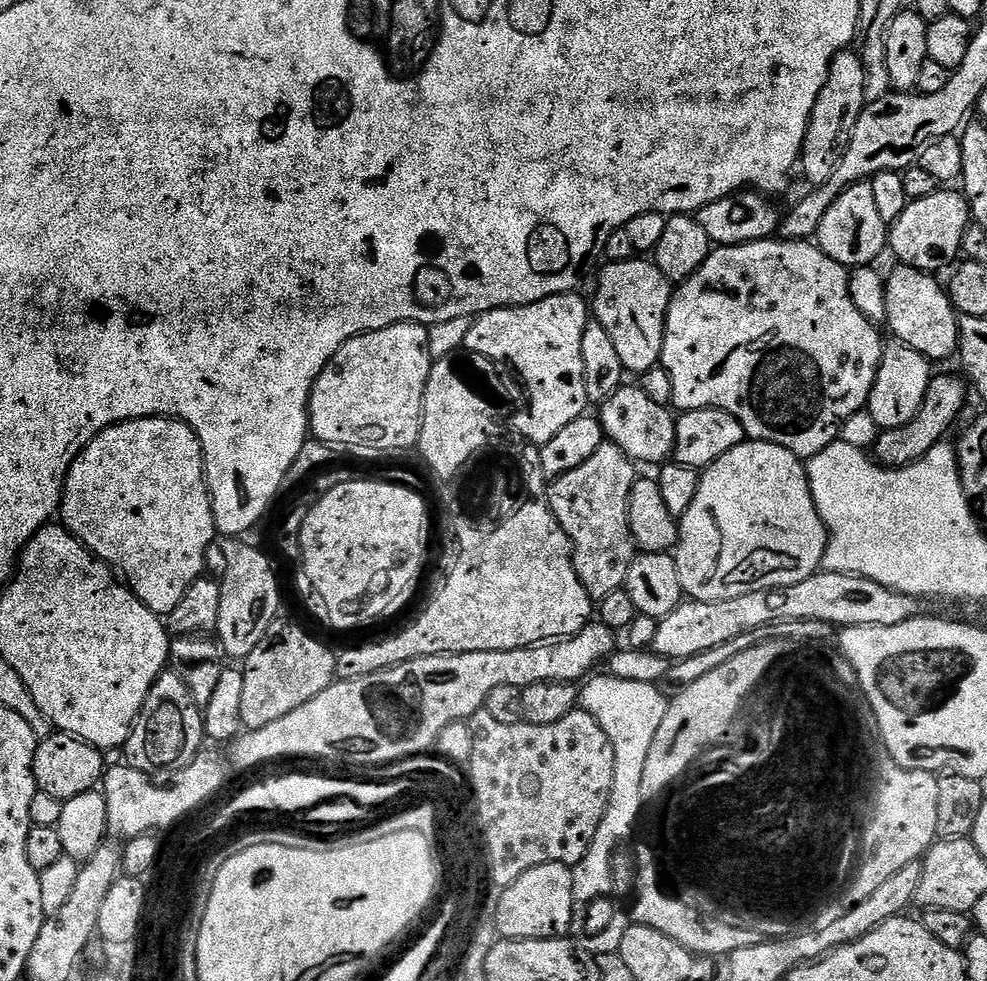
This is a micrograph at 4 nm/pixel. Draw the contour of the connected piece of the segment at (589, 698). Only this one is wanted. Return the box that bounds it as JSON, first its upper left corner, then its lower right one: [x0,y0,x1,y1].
[570,674,670,958]

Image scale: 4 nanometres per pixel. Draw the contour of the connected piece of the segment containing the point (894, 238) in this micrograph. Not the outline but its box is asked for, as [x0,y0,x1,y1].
[890,190,970,273]

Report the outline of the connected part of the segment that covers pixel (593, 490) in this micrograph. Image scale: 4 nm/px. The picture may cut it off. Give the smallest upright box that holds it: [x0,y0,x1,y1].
[547,442,638,602]

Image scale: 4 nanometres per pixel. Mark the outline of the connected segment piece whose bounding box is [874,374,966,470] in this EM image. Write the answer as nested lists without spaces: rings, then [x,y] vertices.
[[[933,375],[931,382],[928,383],[924,405],[921,406],[916,419],[901,428],[890,428],[879,433],[874,447],[874,459],[880,467],[902,470],[930,454],[930,450],[934,450],[934,446],[947,437],[944,435],[951,430],[952,423],[959,418],[960,411],[964,408],[966,384],[959,375],[957,376]]]

